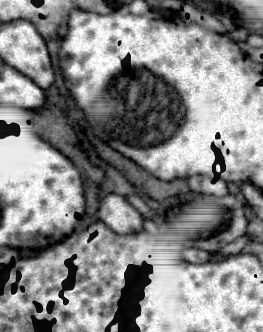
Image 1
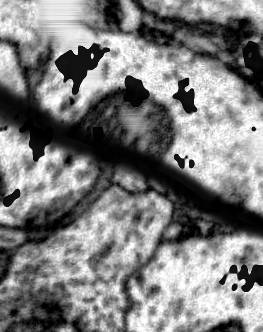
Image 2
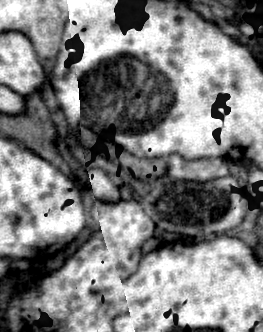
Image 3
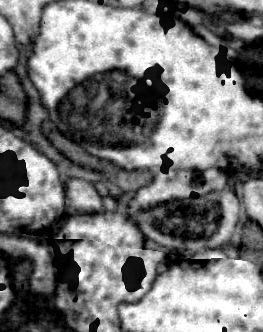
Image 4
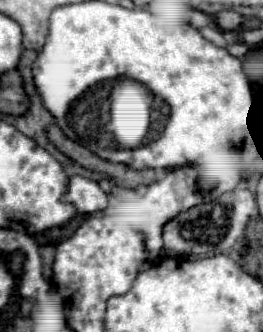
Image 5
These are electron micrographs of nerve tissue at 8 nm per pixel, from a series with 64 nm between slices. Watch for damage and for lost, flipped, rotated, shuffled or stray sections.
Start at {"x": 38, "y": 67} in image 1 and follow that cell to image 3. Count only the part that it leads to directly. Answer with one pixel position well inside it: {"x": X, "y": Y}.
{"x": 8, "y": 57}

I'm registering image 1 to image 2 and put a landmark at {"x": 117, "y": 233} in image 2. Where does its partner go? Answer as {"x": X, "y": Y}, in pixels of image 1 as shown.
{"x": 102, "y": 262}

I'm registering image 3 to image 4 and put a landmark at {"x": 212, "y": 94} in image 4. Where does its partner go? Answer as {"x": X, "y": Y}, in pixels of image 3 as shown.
{"x": 220, "y": 80}

